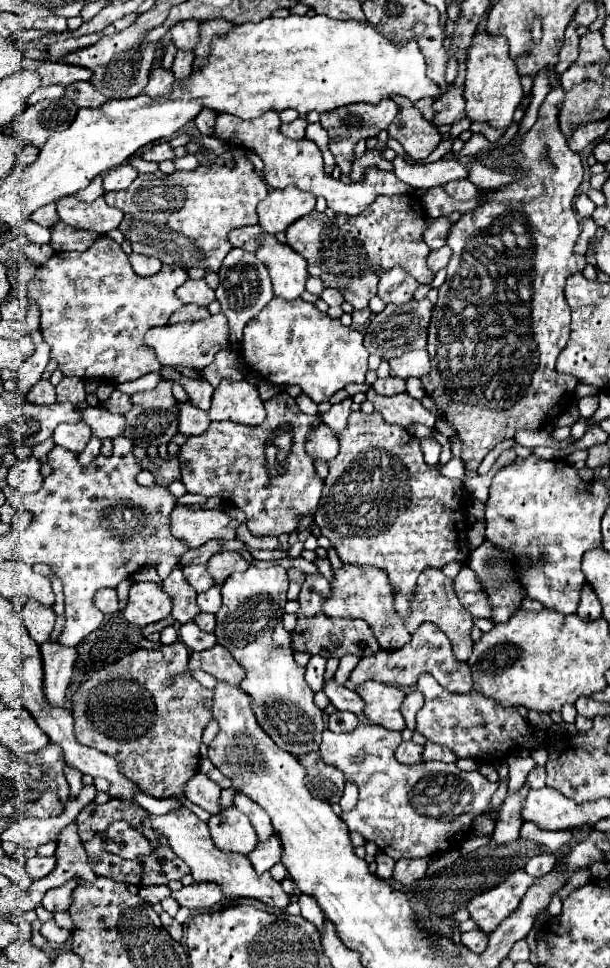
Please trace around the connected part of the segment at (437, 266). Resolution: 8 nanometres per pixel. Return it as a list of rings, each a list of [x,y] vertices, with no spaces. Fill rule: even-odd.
[[[444,245],[444,247],[436,249],[436,251],[430,251],[426,263],[428,263],[430,271],[436,273],[436,271],[440,271],[440,269],[444,269],[448,265],[448,259],[450,259],[450,247]]]

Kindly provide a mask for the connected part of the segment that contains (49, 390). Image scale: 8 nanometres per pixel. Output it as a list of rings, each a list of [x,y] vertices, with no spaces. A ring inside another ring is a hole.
[[[40,379],[26,395],[30,403],[54,403],[56,401],[56,391],[54,385],[48,379]]]

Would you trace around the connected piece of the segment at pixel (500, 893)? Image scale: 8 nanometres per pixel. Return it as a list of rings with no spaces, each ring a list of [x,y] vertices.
[[[518,869],[494,889],[472,897],[466,909],[484,933],[492,933],[494,927],[498,927],[500,921],[506,919],[518,907],[522,895],[528,891],[532,883],[534,879],[530,879],[530,875],[524,869]]]

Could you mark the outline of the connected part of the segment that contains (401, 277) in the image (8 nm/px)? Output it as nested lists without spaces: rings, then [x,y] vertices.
[[[400,265],[392,267],[390,271],[384,271],[380,275],[380,283],[378,283],[378,297],[384,303],[394,303],[394,305],[402,305],[408,303],[416,291],[420,283],[408,275]]]

